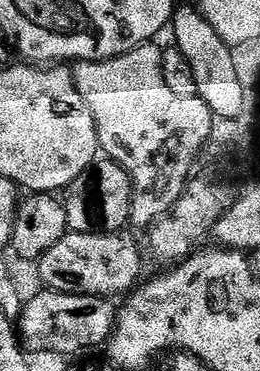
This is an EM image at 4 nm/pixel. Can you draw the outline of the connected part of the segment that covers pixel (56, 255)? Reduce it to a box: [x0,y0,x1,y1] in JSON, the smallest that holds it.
[36,232,142,299]

